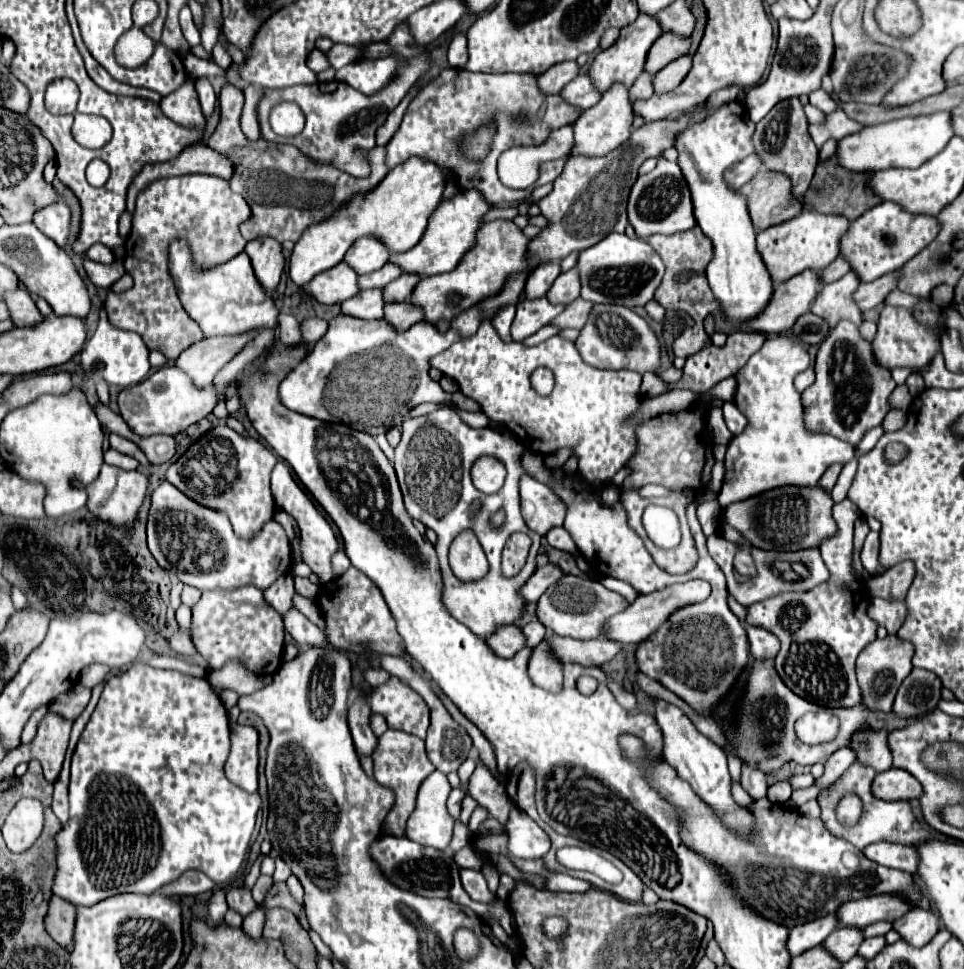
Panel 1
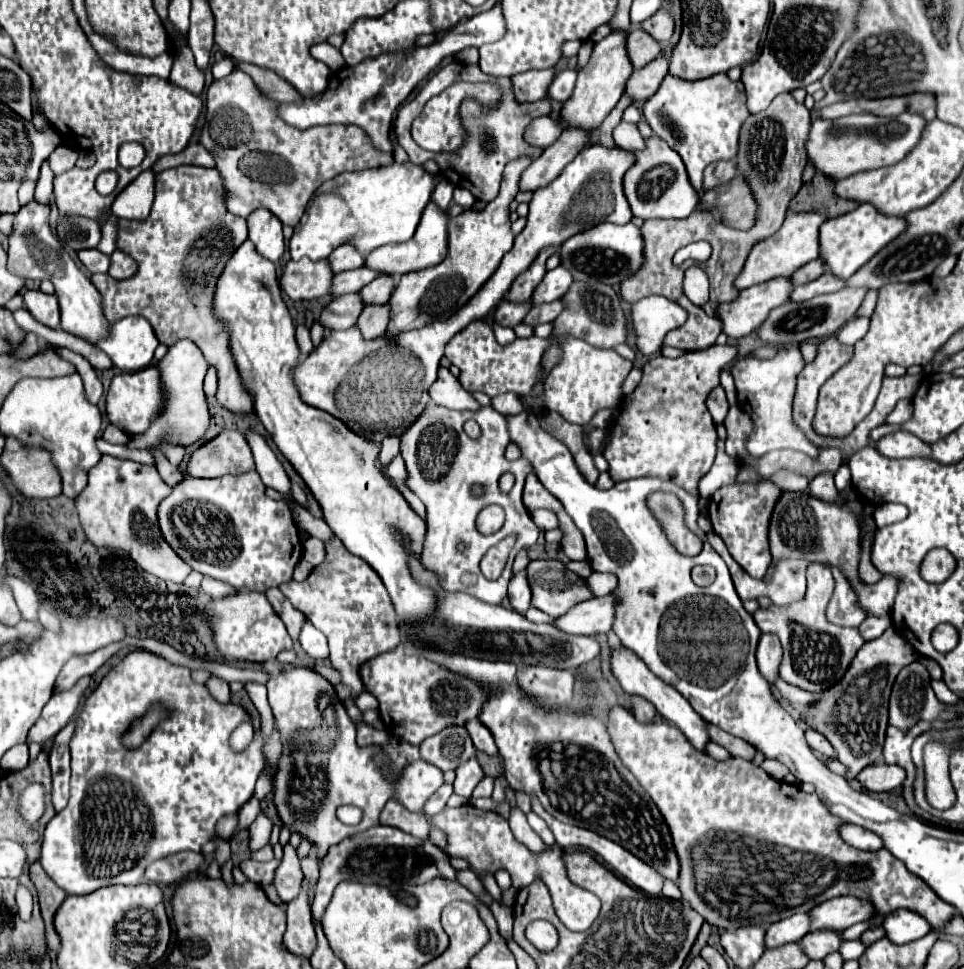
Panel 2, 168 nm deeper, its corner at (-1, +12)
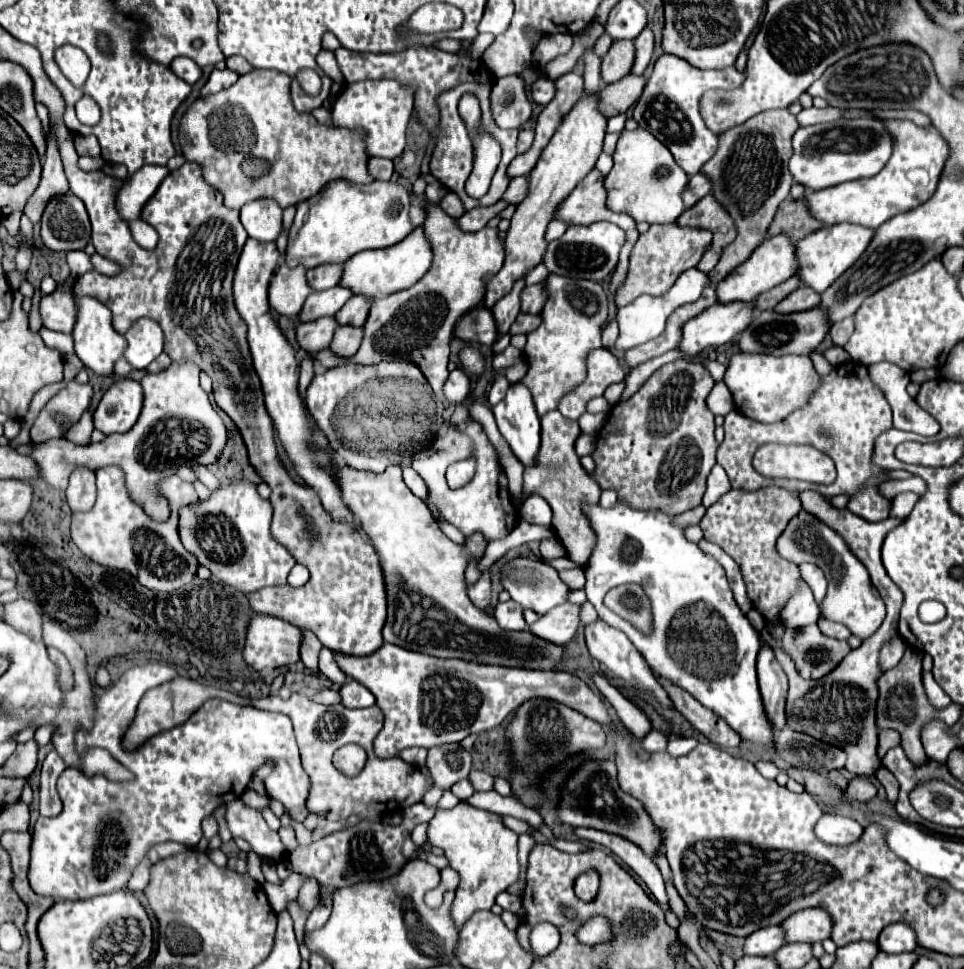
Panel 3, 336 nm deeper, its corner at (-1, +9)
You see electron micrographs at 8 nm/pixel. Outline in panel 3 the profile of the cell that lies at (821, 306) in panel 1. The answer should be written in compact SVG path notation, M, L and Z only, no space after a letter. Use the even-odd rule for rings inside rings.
M799 286L795 292L791 292L787 298L783 298L773 310L779 310L779 314L791 314L791 312L803 312L815 308L819 302L819 294L813 292L807 286Z

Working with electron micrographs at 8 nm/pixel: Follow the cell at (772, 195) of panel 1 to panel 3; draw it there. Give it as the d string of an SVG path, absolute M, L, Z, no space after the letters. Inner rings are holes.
M707 194L701 198L693 208L685 210L677 220L677 226L691 226L691 228L705 228L713 232L713 242L711 250L705 252L705 258L697 264L697 270L701 272L711 272L715 264L719 262L719 256L727 244L735 240L735 224L731 216L723 210L723 206Z

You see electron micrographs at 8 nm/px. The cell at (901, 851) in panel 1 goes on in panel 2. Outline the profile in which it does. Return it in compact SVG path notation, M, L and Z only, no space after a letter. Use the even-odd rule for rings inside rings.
M843 825L839 829L839 835L853 847L863 849L863 851L879 851L883 849L883 839L879 839L879 835L875 835L873 831L867 831L859 825Z

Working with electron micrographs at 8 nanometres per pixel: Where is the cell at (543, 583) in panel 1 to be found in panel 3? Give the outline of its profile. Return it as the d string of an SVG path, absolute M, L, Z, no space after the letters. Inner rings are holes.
M513 600L498 603L493 610L493 618L499 622L499 628L507 632L519 632L527 628L522 607Z

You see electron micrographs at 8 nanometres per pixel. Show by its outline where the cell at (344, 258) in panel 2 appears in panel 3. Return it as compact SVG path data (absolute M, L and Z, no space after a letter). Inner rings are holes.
M323 264L317 268L307 270L307 282L311 282L313 290L329 290L341 280L343 266L337 264Z

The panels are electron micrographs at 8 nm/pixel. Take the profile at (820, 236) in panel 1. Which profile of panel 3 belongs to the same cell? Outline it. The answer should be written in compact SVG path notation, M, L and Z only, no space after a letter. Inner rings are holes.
M783 234L767 238L767 240L763 240L763 244L759 244L753 250L753 254L747 258L747 262L741 262L731 274L727 274L727 278L723 282L719 282L719 290L717 290L719 304L751 302L759 294L763 294L763 292L775 288L777 284L785 282L787 278L791 278L795 272L797 272L795 244L789 242L789 238L783 236Z

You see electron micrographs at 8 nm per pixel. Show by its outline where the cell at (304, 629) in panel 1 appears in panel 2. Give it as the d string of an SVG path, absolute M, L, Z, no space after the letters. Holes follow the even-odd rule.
M305 619L303 627L301 627L301 635L299 635L299 643L303 647L303 651L313 657L313 659L325 659L329 657L329 649L327 649L327 639L321 631L317 631L309 619Z

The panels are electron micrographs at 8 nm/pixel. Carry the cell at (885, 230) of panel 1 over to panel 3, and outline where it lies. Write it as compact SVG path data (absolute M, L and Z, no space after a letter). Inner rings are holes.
M835 224L823 226L819 232L809 234L807 238L797 242L795 260L797 260L797 276L803 286L809 286L815 292L827 290L867 248L873 238L873 230L857 226L857 224Z

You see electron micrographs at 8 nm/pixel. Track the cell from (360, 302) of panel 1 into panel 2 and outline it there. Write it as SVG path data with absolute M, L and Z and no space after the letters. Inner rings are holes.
M347 293L335 297L321 313L319 323L327 329L347 329L353 323L357 323L365 303L359 293Z

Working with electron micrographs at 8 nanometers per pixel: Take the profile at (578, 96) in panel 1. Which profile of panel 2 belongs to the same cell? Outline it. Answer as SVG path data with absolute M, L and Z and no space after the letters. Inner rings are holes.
M561 71L561 73L555 77L555 81L551 83L549 99L555 99L555 101L565 103L565 101L573 95L575 79L577 79L577 71Z

